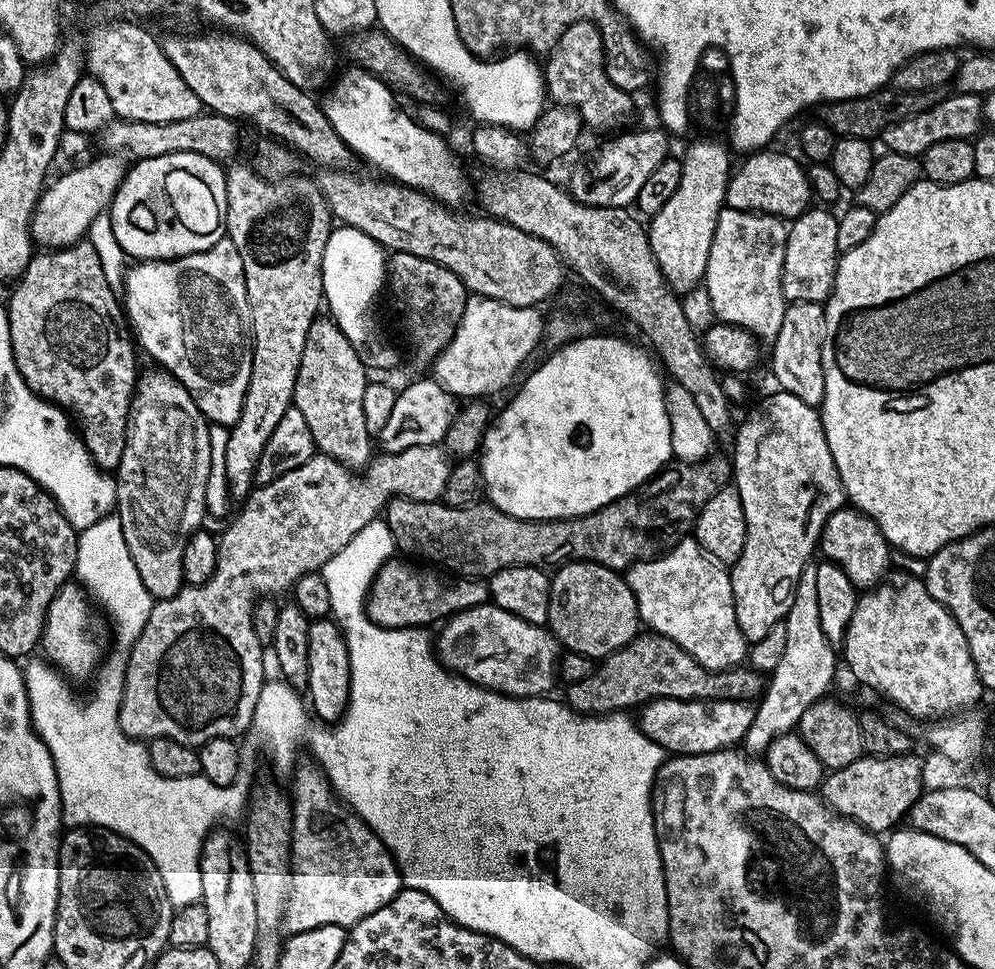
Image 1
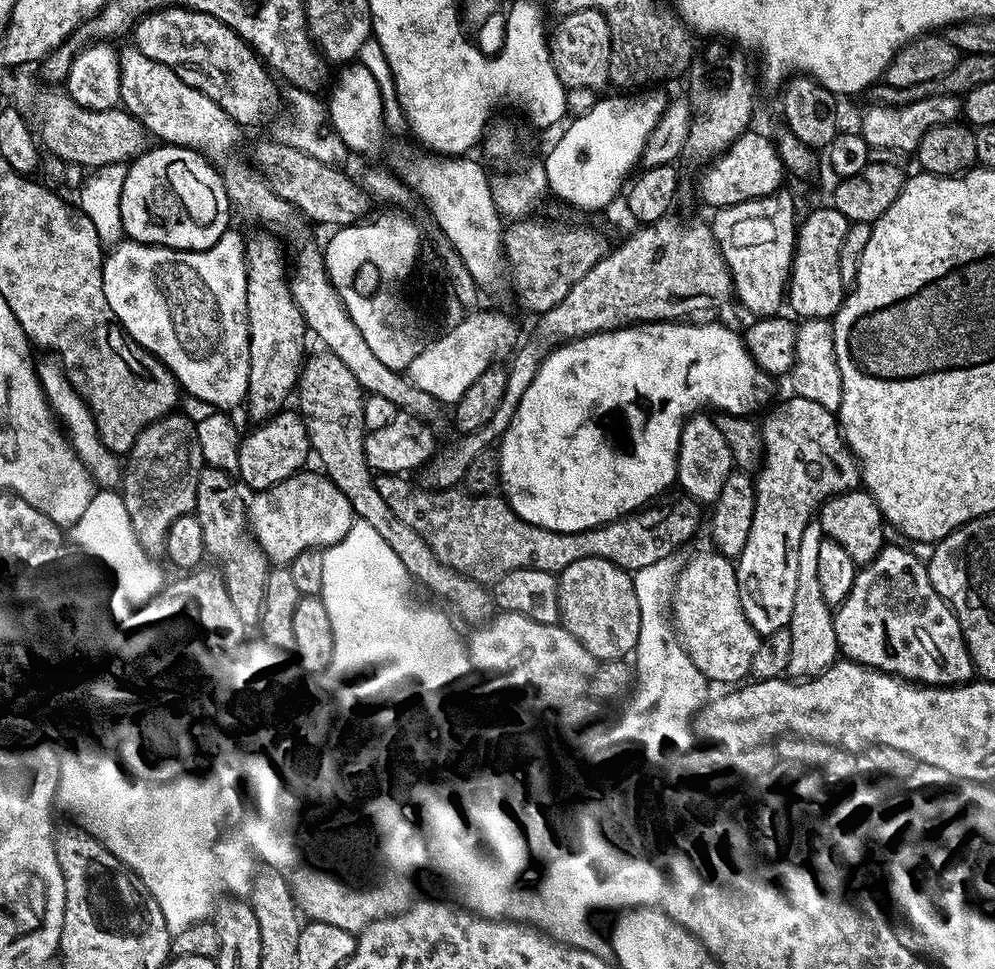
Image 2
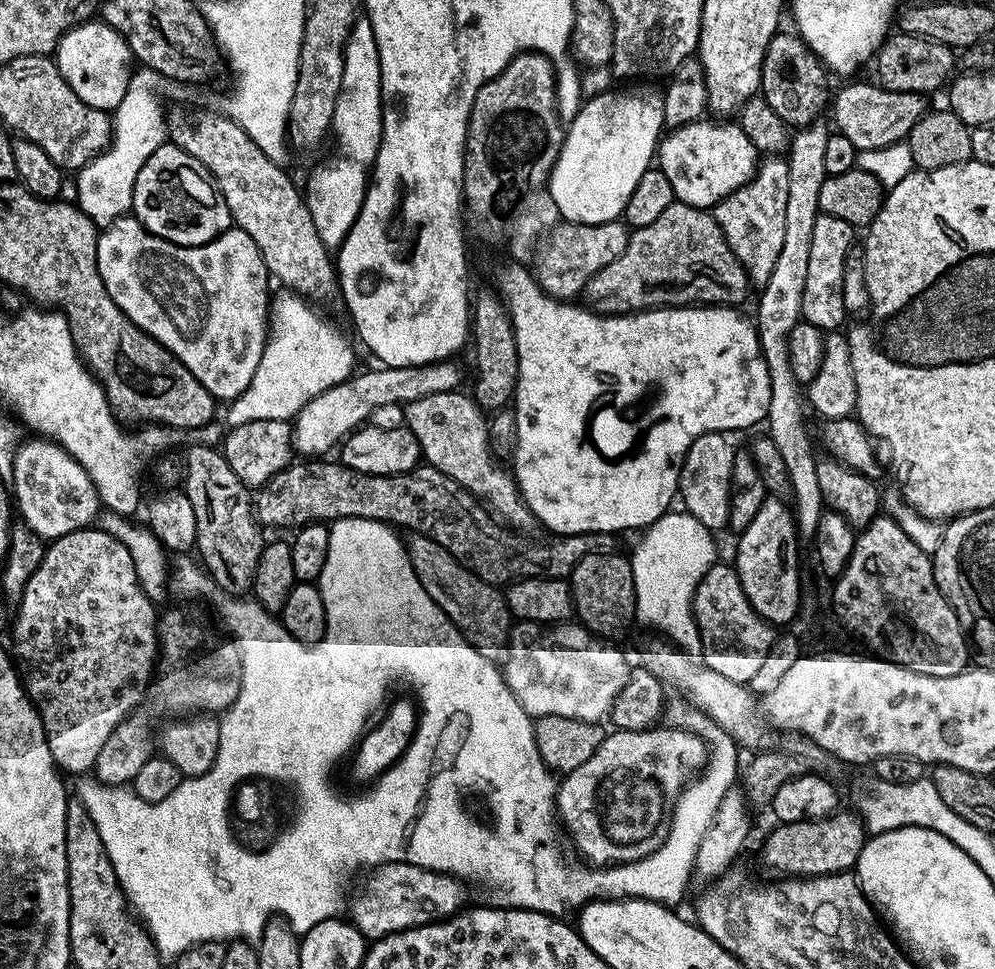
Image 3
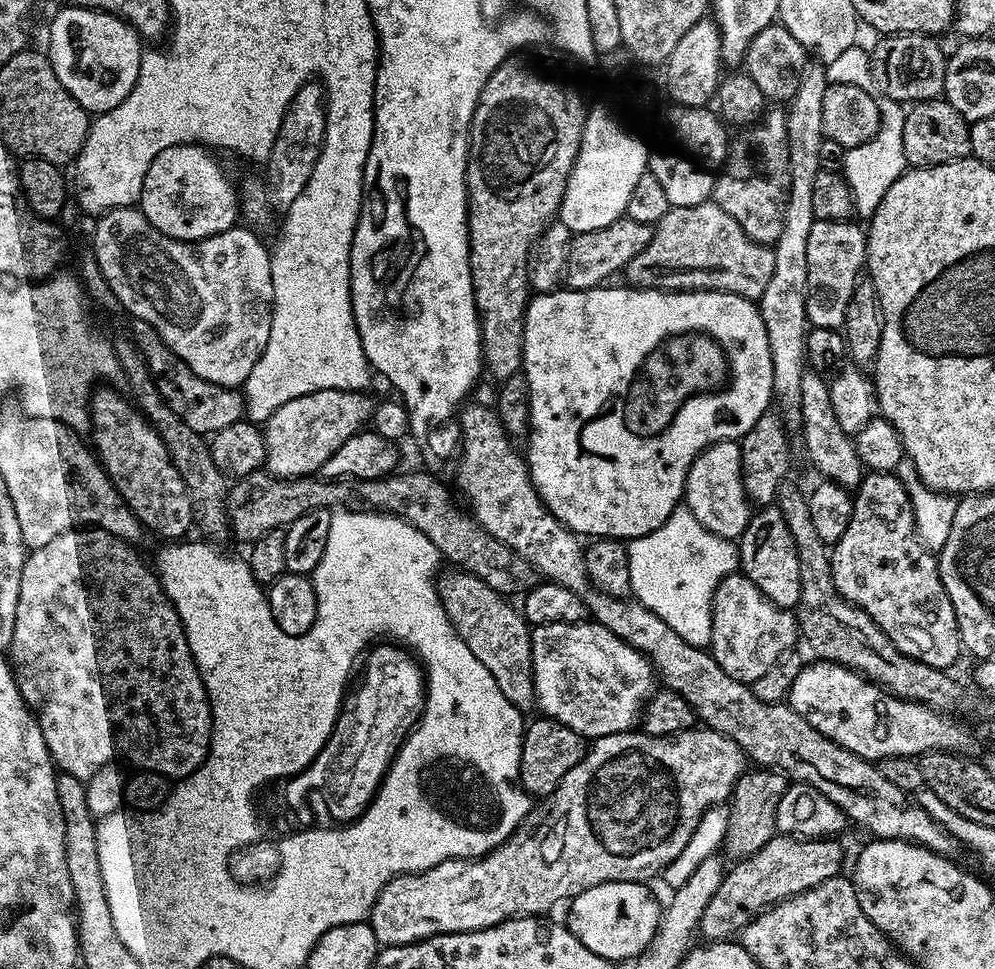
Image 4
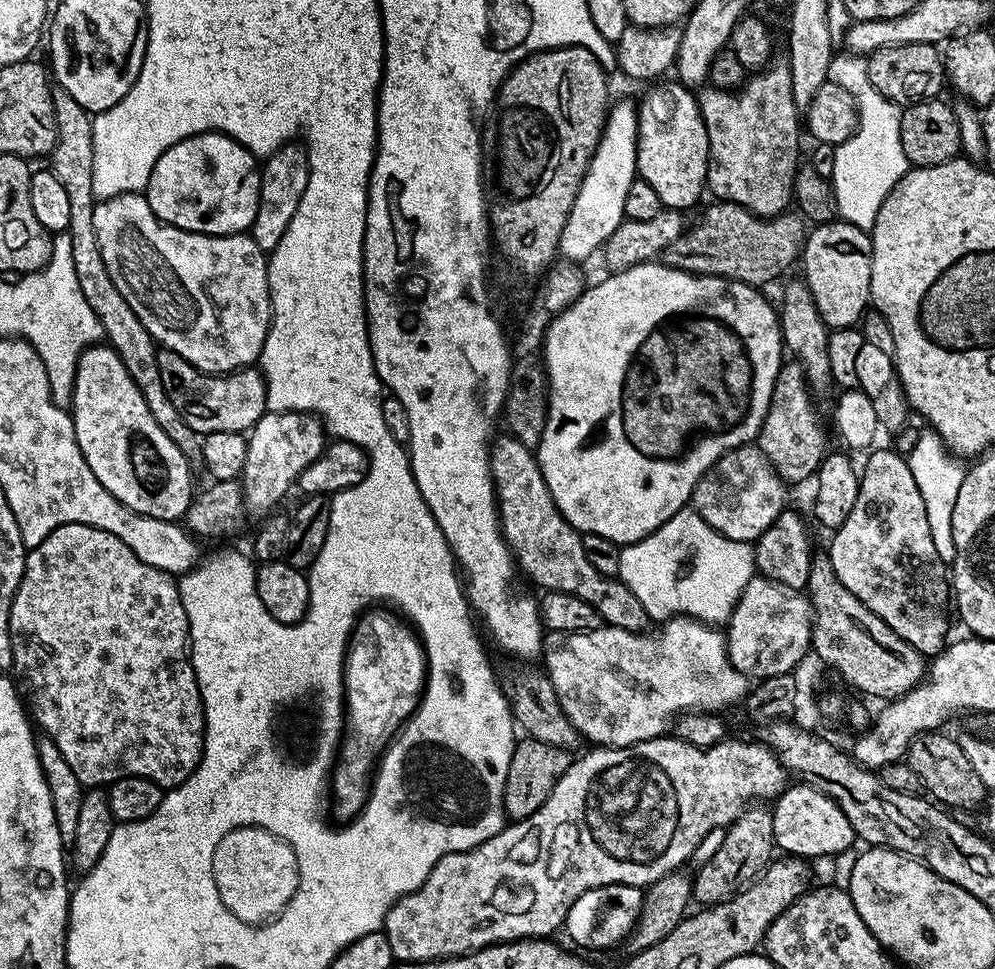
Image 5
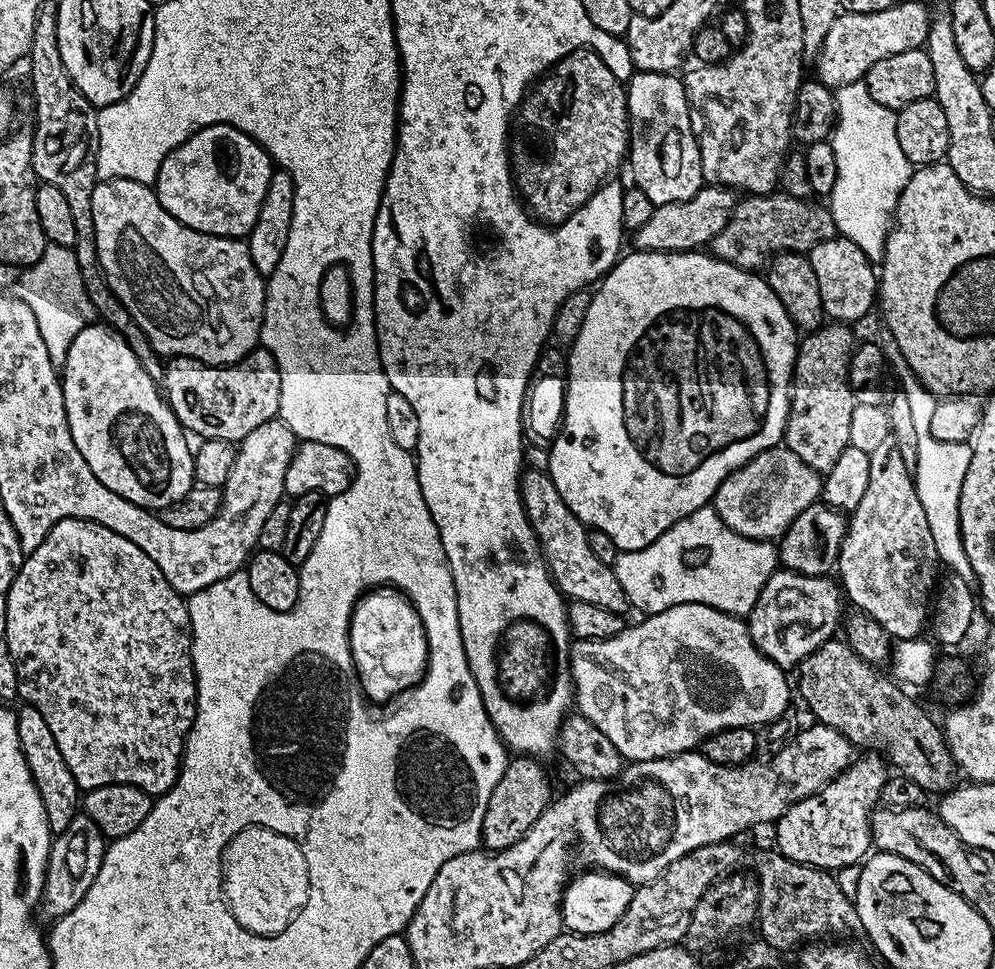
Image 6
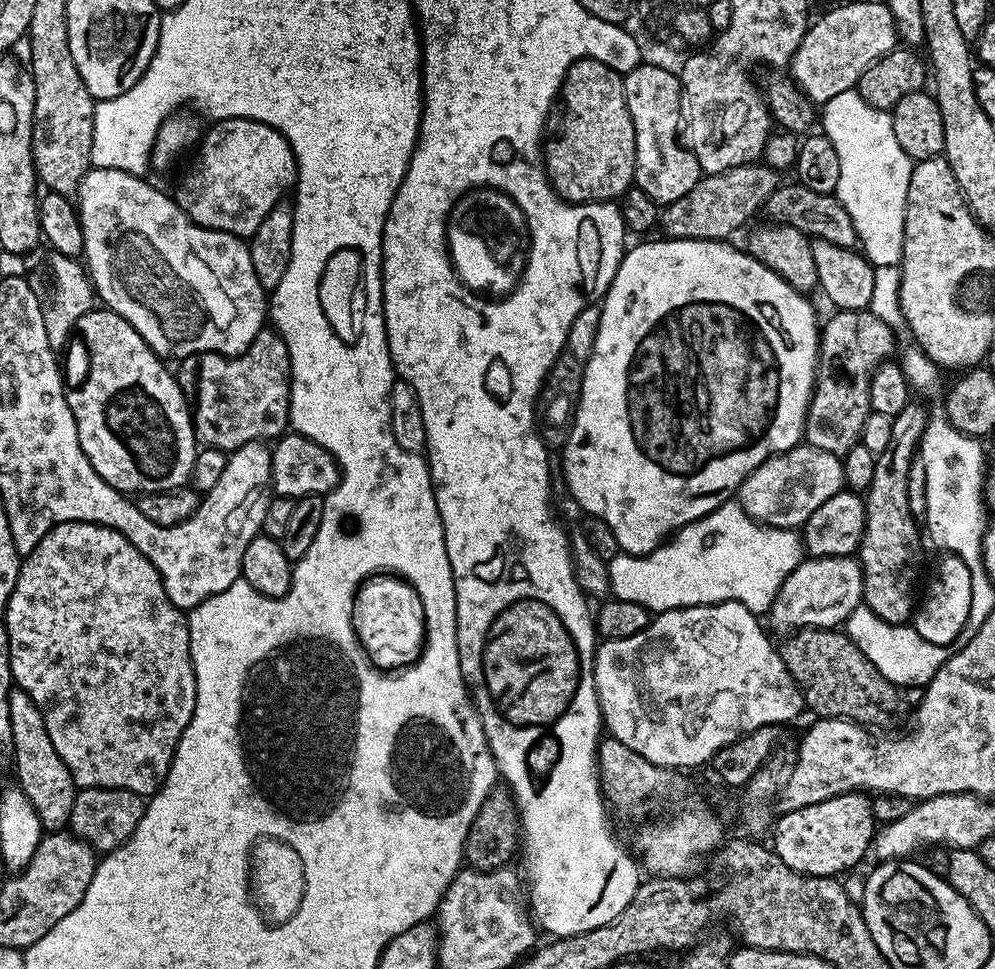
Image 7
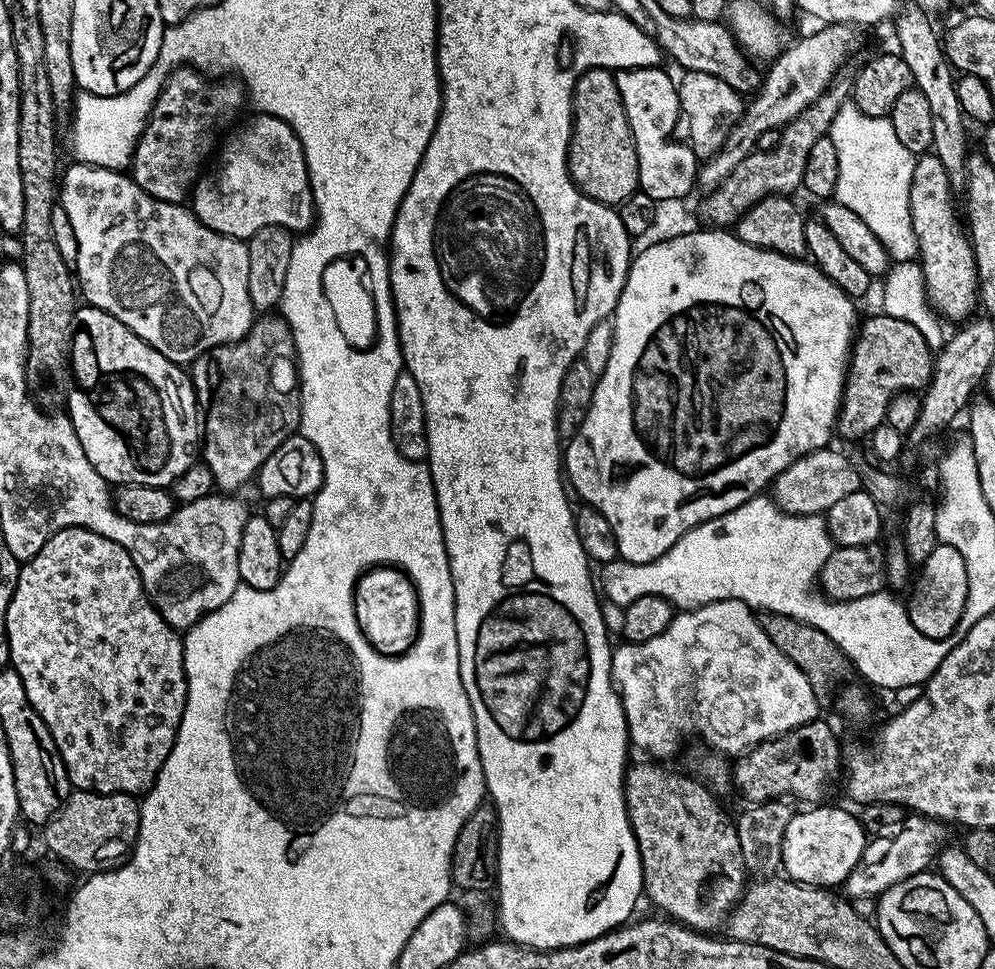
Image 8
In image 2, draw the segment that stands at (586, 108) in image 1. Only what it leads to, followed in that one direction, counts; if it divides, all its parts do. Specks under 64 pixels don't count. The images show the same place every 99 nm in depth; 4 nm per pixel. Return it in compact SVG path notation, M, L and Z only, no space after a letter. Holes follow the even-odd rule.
M574 10L560 16L558 22L555 30L551 31L549 48L551 61L554 62L554 68L564 87L588 87L595 90L609 87L612 35L604 15L598 10Z

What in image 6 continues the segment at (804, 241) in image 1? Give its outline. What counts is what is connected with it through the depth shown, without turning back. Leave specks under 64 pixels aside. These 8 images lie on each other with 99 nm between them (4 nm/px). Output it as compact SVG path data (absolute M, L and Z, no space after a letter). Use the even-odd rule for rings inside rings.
M843 238L824 240L814 245L807 257L818 278L825 313L833 321L860 320L874 308L878 300L878 272L873 261L868 260L854 242Z

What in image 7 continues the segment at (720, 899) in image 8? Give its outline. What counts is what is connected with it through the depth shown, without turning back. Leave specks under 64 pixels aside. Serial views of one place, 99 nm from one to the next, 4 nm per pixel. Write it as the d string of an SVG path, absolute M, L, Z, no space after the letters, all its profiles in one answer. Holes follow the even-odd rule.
M605 735L600 741L598 763L600 765L600 790L604 793L605 801L613 809L616 807L622 815L636 823L644 823L640 828L640 852L644 855L642 868L645 873L656 878L661 876L691 877L697 871L696 863L699 862L700 856L707 857L715 853L716 849L725 843L723 822L716 817L715 810L706 804L698 793L688 790L688 780L684 777L687 775L683 771L654 766L654 762L646 762L642 754L630 750L630 746L625 746L623 742L618 742L618 738L610 735Z

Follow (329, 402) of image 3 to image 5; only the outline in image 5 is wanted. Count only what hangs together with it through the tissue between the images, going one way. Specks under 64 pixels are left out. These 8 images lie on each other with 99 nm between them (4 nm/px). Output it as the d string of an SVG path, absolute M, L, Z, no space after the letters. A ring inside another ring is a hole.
M265 411L261 420L247 433L248 449L242 473L242 491L244 507L256 518L263 518L273 511L272 508L288 492L288 487L299 481L302 470L317 460L326 447L326 429L317 417L307 412L269 412Z

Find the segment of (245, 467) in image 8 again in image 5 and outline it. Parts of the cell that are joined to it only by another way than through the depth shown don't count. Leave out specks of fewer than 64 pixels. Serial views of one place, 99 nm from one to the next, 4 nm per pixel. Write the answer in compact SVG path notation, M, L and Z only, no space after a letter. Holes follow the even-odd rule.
M166 347L160 348L158 370L162 370L162 386L170 394L178 414L186 418L186 426L201 434L226 430L247 433L264 416L266 402L266 382L259 367L249 366L227 374L213 374L196 368L182 354Z

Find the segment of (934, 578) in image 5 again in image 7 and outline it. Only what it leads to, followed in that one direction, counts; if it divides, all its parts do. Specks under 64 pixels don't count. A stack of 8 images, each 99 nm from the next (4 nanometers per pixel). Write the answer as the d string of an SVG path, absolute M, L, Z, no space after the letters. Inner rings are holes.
M910 402L902 410L902 414L892 417L892 429L890 430L890 443L886 446L886 450L882 450L882 454L876 457L876 465L874 466L874 478L870 482L866 499L864 501L864 509L866 510L866 526L864 527L864 537L858 549L858 559L862 570L864 571L864 604L873 612L878 614L878 618L882 618L887 624L908 624L913 619L913 613L917 609L918 595L916 596L916 583L920 580L920 567L924 564L924 548L920 545L920 532L922 536L922 528L918 525L917 517L912 516L909 503L907 501L907 479L910 473L910 466L913 459L918 456L918 445L924 437L924 428L928 425L928 412L922 405L916 402Z

